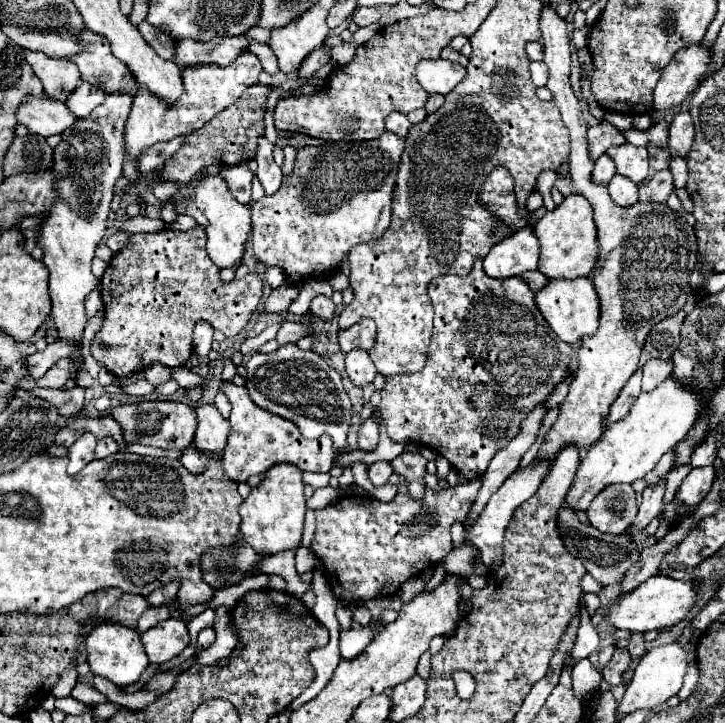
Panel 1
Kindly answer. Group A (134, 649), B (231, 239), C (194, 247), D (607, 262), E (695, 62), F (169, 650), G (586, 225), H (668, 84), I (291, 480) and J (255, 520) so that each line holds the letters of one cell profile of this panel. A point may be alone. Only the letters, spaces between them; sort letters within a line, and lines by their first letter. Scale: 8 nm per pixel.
A
B
C
D
E H
F
G
I J

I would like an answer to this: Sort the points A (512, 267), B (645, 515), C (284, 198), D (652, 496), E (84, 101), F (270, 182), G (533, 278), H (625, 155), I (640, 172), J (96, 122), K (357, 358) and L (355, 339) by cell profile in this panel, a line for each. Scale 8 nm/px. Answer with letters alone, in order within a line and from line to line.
A
B D
C
E
F
G
H I
J
K
L

